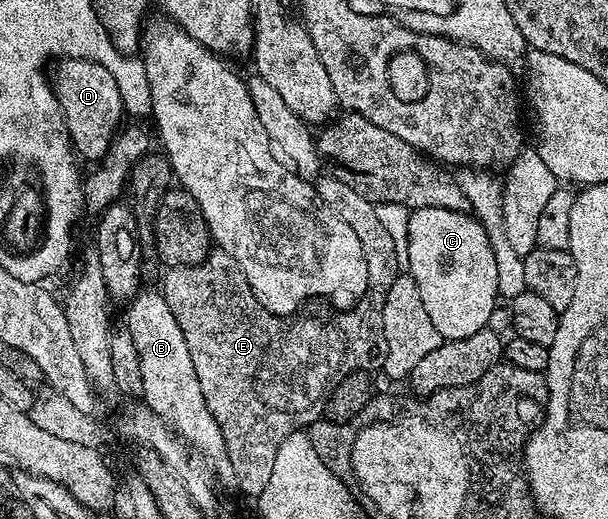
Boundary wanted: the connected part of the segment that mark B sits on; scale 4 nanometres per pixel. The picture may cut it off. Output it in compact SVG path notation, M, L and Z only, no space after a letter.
M140 291L128 303L127 321L125 327L134 339L135 350L139 353L139 362L143 375L143 402L153 413L161 418L177 433L178 436L194 451L197 451L214 469L214 473L222 479L232 479L233 464L229 460L228 444L223 438L222 428L217 422L217 417L207 406L206 398L203 397L203 388L199 383L199 376L195 371L195 364L191 361L188 353L186 338L179 327L179 322L171 313L171 308L162 294L158 291Z

